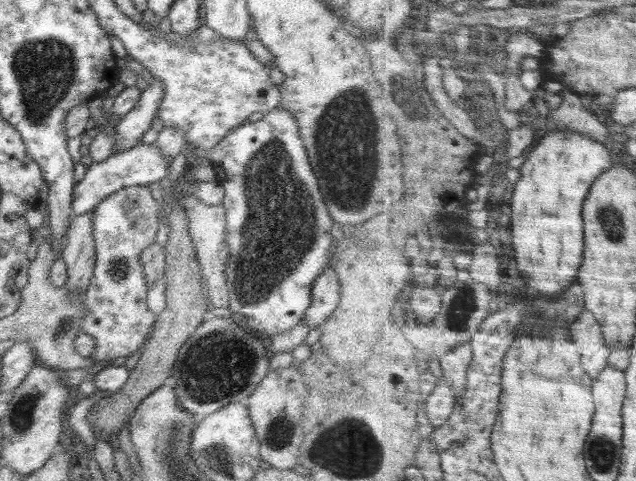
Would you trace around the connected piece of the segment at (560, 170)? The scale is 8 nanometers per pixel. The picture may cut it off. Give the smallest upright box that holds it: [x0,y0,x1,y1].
[508,127,617,297]

